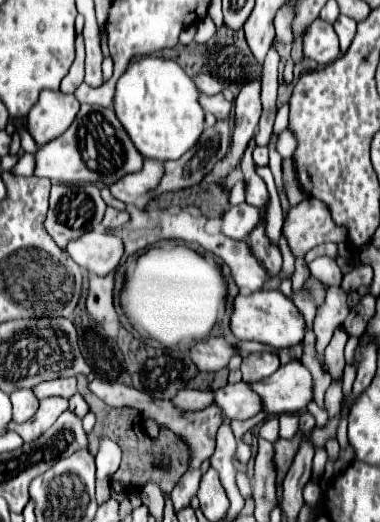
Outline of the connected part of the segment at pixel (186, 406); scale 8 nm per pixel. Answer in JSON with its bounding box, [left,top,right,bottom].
[173,389,213,411]

